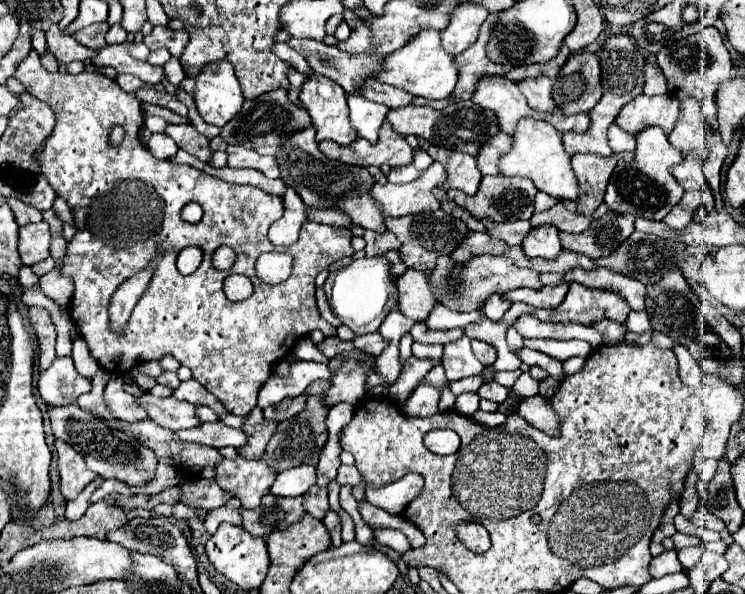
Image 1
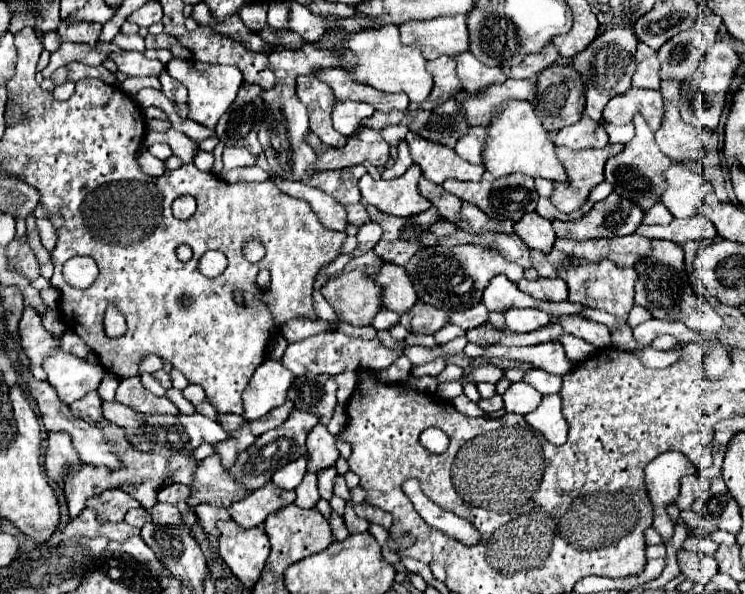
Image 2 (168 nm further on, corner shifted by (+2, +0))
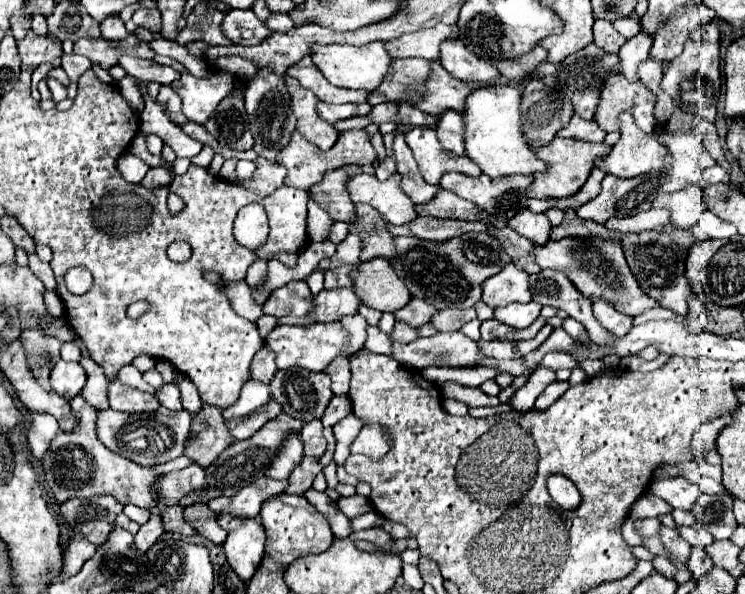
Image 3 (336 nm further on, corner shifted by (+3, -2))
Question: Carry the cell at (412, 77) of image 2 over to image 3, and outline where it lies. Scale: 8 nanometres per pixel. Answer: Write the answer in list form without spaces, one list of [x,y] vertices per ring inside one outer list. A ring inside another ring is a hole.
[[[373,42],[365,46],[349,46],[349,44],[329,44],[329,46],[315,46],[311,50],[313,64],[321,70],[321,74],[339,88],[355,88],[355,90],[375,90],[391,64],[391,56],[387,54],[383,42]]]

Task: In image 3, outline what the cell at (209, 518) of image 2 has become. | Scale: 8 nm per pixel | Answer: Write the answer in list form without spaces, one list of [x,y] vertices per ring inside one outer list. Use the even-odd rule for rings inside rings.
[[[197,502],[197,504],[187,506],[183,510],[183,518],[189,526],[193,526],[201,536],[211,540],[213,544],[221,546],[225,542],[227,532],[217,524],[217,514],[213,510],[209,510],[209,506],[205,502]]]

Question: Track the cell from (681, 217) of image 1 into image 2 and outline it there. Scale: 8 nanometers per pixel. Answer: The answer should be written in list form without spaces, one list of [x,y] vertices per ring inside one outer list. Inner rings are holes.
[[[656,204],[648,214],[644,214],[644,224],[670,224],[674,220],[674,216],[670,214],[670,210],[662,204]]]

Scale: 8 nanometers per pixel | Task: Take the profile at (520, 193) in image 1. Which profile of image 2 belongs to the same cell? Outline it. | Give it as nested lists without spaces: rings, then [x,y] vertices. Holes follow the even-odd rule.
[[[484,172],[480,182],[460,182],[460,180],[446,180],[444,190],[448,190],[450,194],[458,196],[464,202],[470,202],[474,206],[478,206],[484,214],[488,214],[494,220],[512,220],[518,222],[524,214],[534,212],[536,210],[536,202],[538,202],[538,194],[534,190],[534,178],[526,176],[526,174],[510,174],[510,176],[502,176],[502,178],[494,178],[490,172]]]

